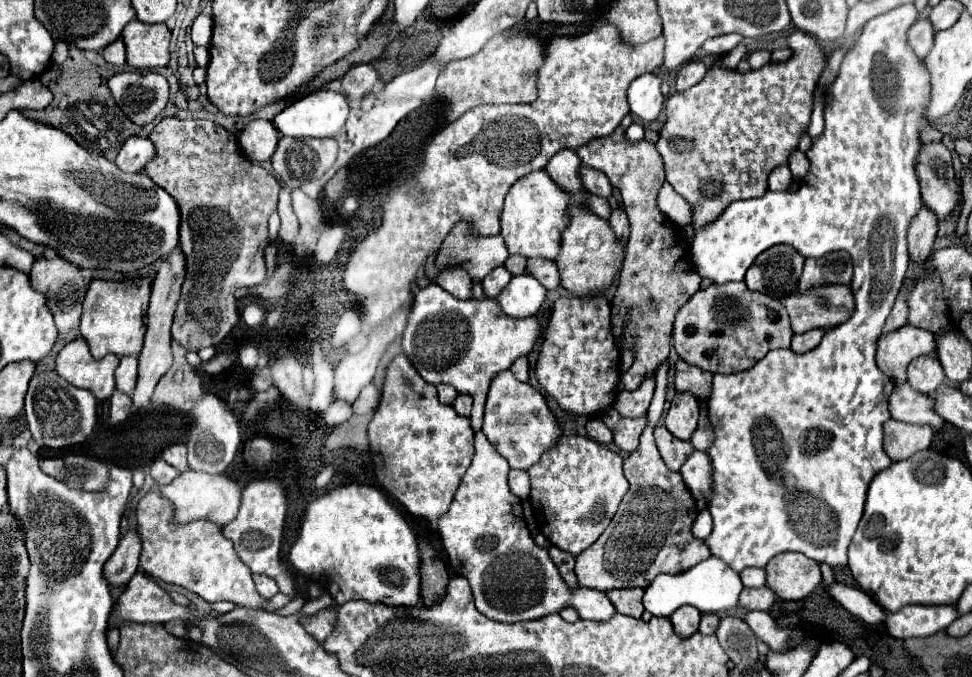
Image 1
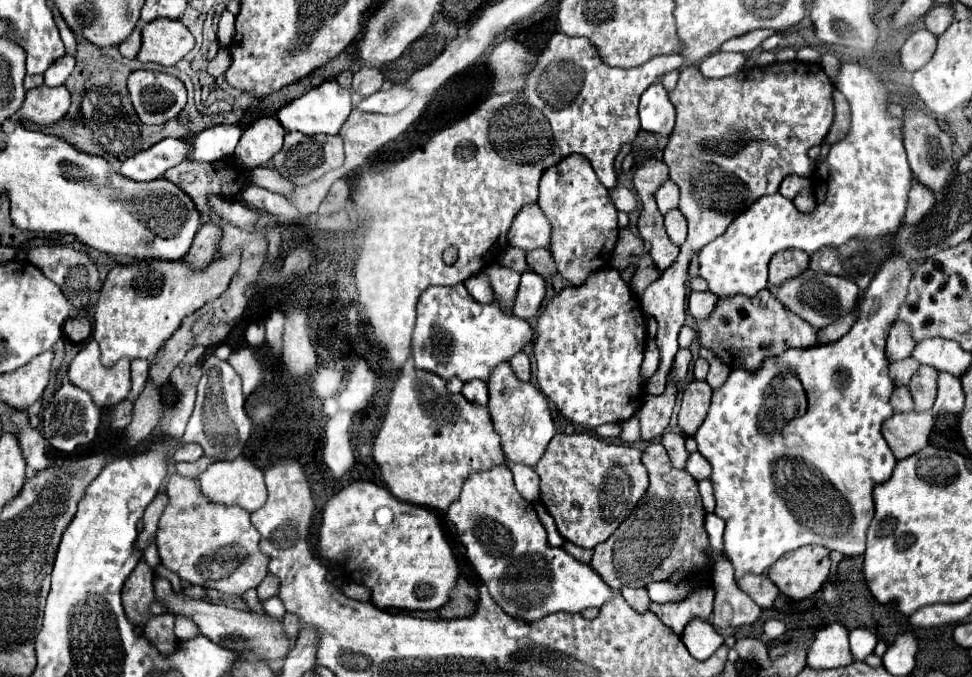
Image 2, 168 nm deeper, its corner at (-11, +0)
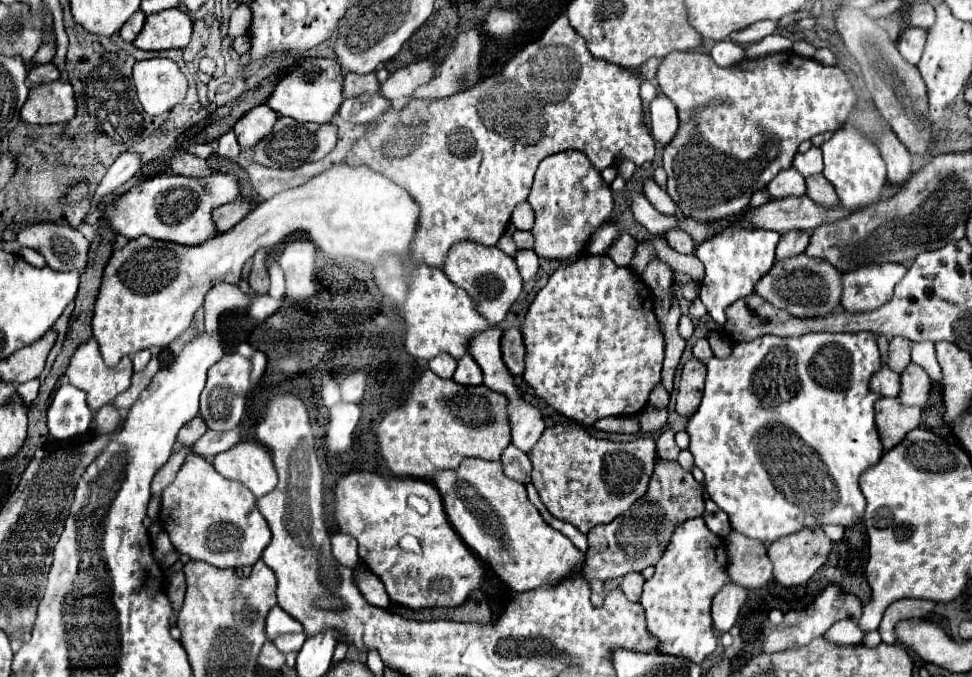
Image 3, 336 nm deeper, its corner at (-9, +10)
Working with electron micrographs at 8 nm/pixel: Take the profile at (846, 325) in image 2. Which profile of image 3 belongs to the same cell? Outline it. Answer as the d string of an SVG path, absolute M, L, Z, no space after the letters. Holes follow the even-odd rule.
M869 264L843 274L841 308L853 314L881 308L893 296L893 288L905 272L903 264Z

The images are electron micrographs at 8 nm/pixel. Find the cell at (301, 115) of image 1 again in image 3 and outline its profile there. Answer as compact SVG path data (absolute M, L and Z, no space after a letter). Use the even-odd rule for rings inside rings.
M313 56L301 58L299 66L277 84L277 88L267 100L267 104L279 116L289 116L295 118L297 122L317 122L317 124L331 122L341 102L343 102L343 72L339 62L331 58L313 58Z

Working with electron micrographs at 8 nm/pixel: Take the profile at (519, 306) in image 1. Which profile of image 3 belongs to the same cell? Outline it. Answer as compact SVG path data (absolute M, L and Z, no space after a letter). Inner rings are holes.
M519 250L515 260L517 260L517 268L519 268L519 274L521 274L523 282L529 282L539 270L537 254L533 250Z

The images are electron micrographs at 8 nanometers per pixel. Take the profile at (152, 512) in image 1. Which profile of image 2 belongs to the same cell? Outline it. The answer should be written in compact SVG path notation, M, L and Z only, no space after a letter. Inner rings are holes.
M173 474L167 484L169 504L163 510L163 516L159 520L157 528L157 546L161 564L173 572L179 574L181 580L187 580L189 584L201 584L203 588L215 588L223 594L243 594L251 588L257 588L261 584L261 574L267 574L269 556L259 552L259 540L261 534L255 530L255 526L249 520L249 512L241 506L225 506L207 500L201 494L201 488L195 478L185 478L181 474Z

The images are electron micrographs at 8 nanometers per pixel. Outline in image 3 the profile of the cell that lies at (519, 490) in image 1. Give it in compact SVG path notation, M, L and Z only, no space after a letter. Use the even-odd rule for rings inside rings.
M513 444L505 448L505 452L501 454L501 462L503 462L503 470L509 478L521 482L521 484L529 484L531 482L531 460L525 452L517 450Z

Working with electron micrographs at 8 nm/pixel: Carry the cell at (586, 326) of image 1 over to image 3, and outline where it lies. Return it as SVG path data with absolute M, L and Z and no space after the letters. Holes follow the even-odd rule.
M585 254L577 262L559 268L549 278L549 282L535 294L535 300L531 302L531 306L527 310L521 332L523 332L525 350L527 350L525 352L525 376L523 376L525 382L529 386L533 386L535 394L539 398L543 398L547 404L551 404L559 414L563 414L567 418L573 418L573 420L577 420L581 424L591 426L591 424L595 424L597 420L601 420L605 416L635 416L635 414L639 414L647 406L649 392L661 382L661 366L663 366L665 342L663 342L663 334L661 334L659 322L655 318L655 312L653 312L653 296L649 294L649 288L645 286L645 282L641 282L641 278L637 274L633 274L629 268L617 266L607 254L603 254L603 256Z

